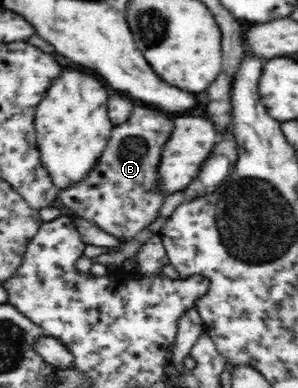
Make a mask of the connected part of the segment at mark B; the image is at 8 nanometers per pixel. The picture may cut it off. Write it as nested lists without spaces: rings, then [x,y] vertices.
[[[136,107],[134,113],[125,122],[113,127],[110,140],[91,172],[81,182],[63,189],[58,198],[65,207],[74,211],[77,217],[96,224],[114,237],[123,237],[127,241],[136,237],[146,225],[150,225],[160,215],[158,211],[165,199],[158,192],[158,163],[160,163],[162,147],[170,139],[173,128],[173,117],[168,117],[166,113]]]

